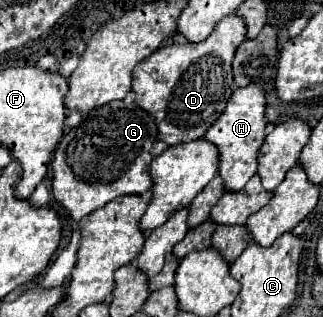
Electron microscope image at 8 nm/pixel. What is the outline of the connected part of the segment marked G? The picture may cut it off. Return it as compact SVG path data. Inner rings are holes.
M113 101L97 107L83 121L67 131L53 155L53 197L73 219L83 219L99 207L121 195L145 195L151 191L149 167L153 161L151 147L157 141L153 117L133 101Z

